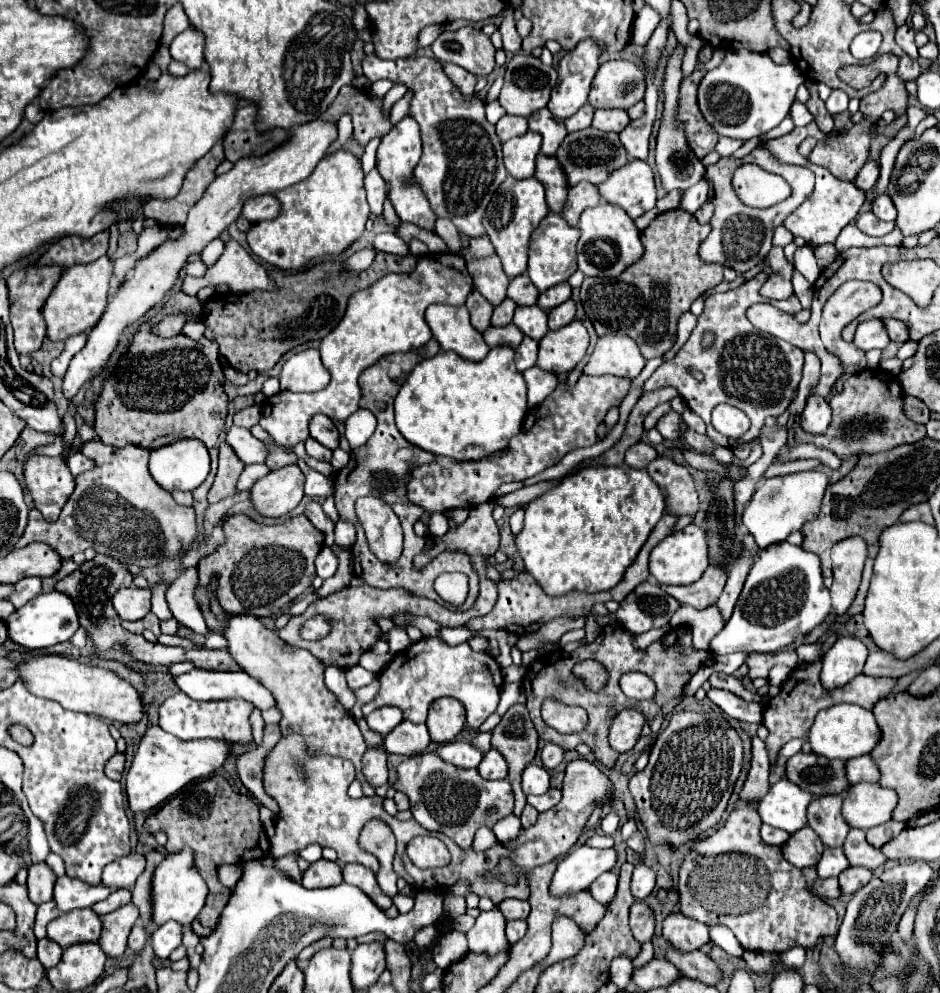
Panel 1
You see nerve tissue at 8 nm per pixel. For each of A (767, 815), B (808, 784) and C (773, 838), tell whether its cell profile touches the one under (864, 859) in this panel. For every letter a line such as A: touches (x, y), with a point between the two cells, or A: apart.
A: apart
B: apart
C: apart

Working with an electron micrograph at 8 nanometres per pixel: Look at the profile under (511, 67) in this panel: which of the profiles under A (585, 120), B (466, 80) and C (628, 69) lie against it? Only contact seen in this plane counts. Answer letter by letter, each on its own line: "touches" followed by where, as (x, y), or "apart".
A: apart
B: apart
C: apart

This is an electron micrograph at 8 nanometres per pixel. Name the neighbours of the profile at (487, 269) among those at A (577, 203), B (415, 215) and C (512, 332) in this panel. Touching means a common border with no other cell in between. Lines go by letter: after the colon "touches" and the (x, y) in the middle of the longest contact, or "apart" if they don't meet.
A: apart
B: apart
C: apart

